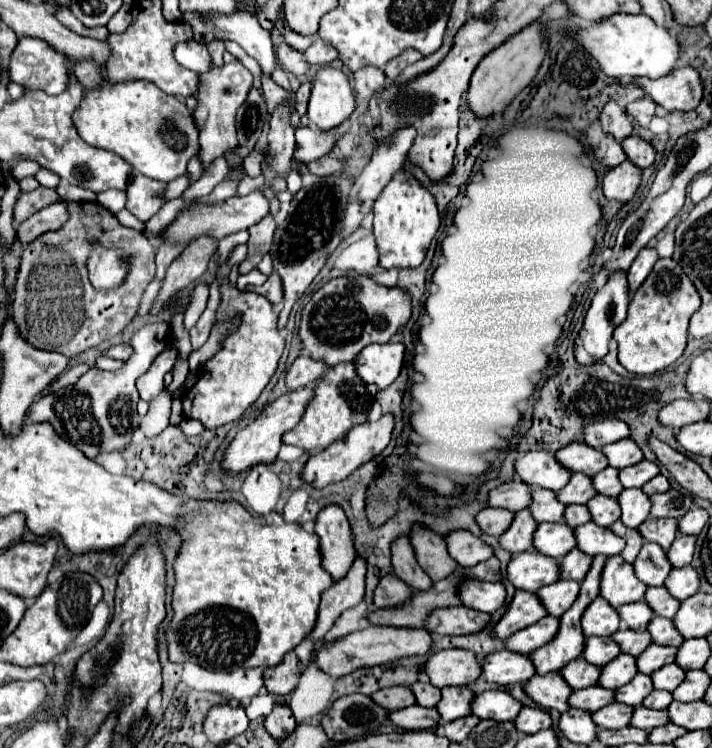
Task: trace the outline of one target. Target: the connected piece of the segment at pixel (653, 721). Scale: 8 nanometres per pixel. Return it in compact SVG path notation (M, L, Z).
M644 706L636 708L636 714L632 716L632 726L642 730L652 730L656 726L664 726L670 722L668 710L650 710Z

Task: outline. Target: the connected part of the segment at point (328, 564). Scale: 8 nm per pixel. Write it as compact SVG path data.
M328 506L320 510L316 518L316 534L320 538L322 568L328 570L334 582L342 580L356 558L352 530L344 510L340 506Z

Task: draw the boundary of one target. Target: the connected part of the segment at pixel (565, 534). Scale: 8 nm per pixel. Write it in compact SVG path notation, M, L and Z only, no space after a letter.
M542 522L536 530L534 548L552 558L564 558L564 554L576 548L574 528L564 526L564 522Z

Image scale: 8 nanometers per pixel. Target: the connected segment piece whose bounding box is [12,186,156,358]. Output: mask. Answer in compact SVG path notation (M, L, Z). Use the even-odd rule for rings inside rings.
M38 188L32 194L20 194L14 206L14 224L24 222L28 216L36 214L52 202L64 202L68 206L68 220L58 232L46 232L30 242L22 256L20 268L14 284L14 322L18 334L38 350L62 352L74 358L88 348L96 348L104 340L119 334L130 324L132 312L140 302L144 288L156 274L154 254L156 248L150 246L142 232L122 226L112 212L102 208L98 202L72 202L64 200L50 188ZM78 224L78 246L74 246L74 232L68 226ZM94 246L120 248L128 254L128 274L120 288L96 290L88 280L86 260Z

